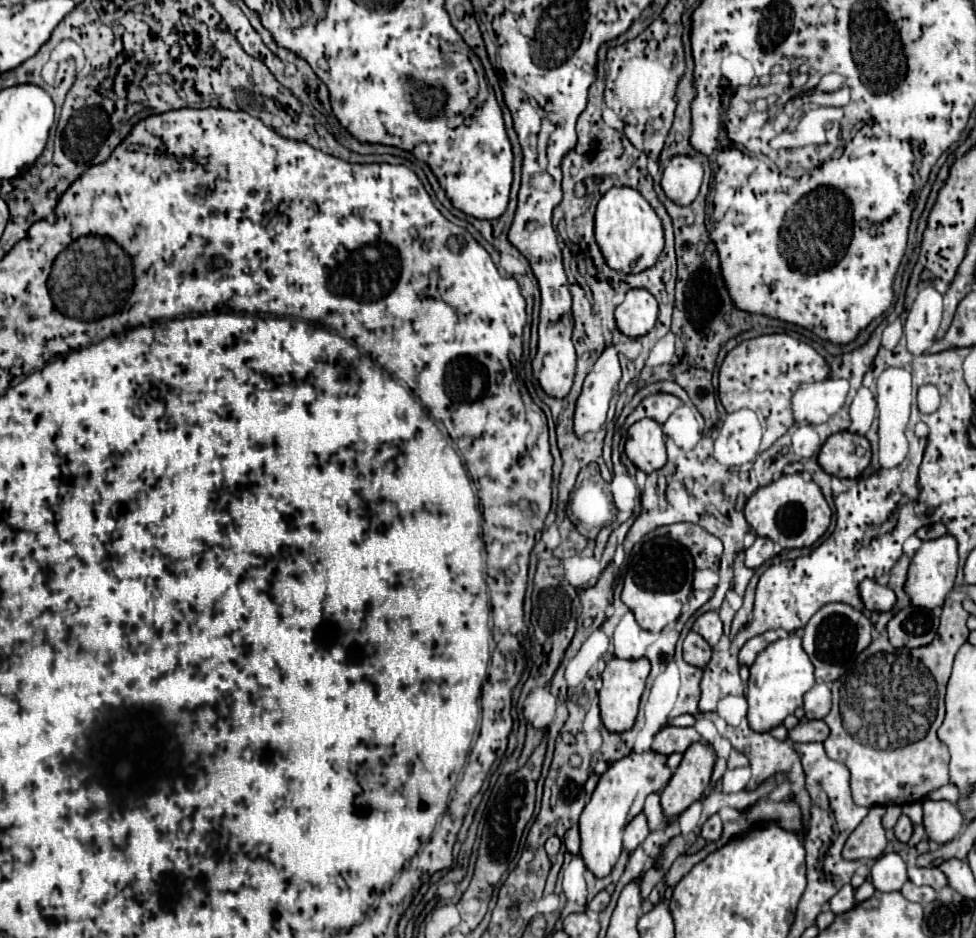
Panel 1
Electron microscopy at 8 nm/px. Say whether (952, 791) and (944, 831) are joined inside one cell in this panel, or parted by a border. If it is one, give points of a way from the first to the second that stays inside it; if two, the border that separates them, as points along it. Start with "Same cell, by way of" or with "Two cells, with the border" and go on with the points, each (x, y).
Two cells, with the border (923, 800), (933, 800), (934, 802), (939, 802), (940, 800), (947, 800), (948, 802), (957, 805)

